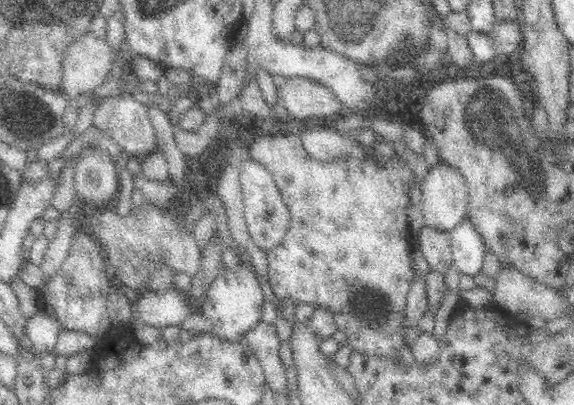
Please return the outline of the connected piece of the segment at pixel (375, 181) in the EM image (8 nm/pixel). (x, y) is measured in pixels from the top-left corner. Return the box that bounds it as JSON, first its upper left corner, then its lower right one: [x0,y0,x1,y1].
[247,130,415,366]

